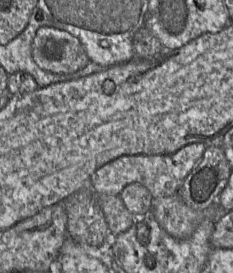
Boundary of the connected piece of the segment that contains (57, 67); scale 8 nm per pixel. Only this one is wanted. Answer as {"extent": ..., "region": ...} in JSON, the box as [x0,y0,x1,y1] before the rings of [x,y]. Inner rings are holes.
{"extent":[32,26,90,73],"region":[[[50,26],[40,27],[32,42],[32,57],[42,69],[53,73],[73,73],[89,63],[90,59],[81,41],[68,31]],[[53,39],[61,47],[61,57],[50,60],[44,55],[44,44]]]}

